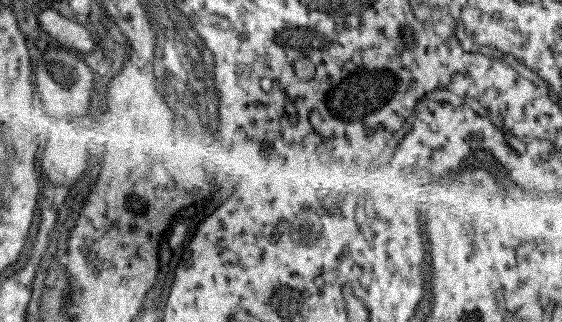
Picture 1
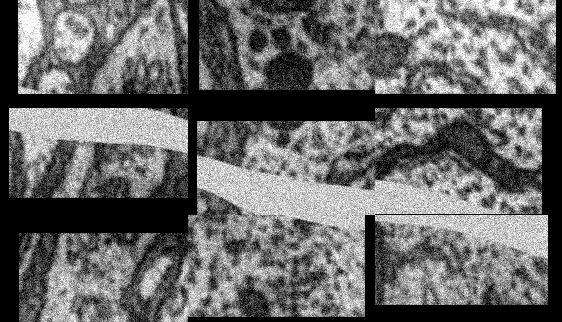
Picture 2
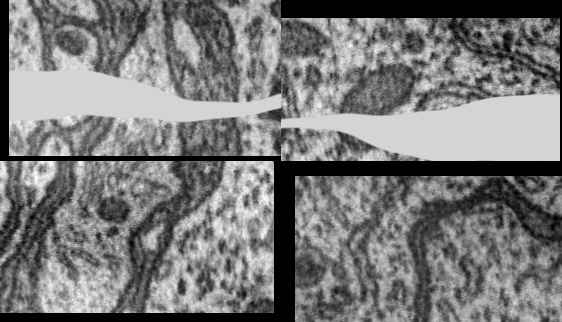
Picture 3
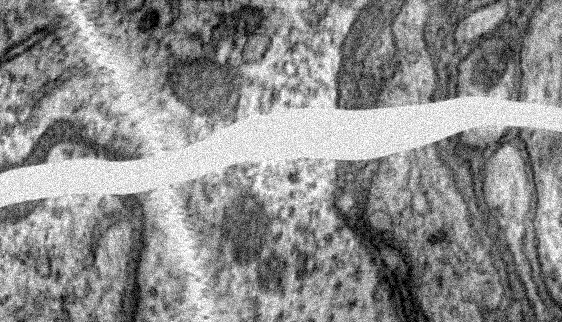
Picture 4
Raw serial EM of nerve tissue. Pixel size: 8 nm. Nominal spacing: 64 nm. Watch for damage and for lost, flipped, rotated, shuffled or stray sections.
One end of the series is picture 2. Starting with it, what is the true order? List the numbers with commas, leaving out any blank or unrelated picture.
2, 3, 1, 4

